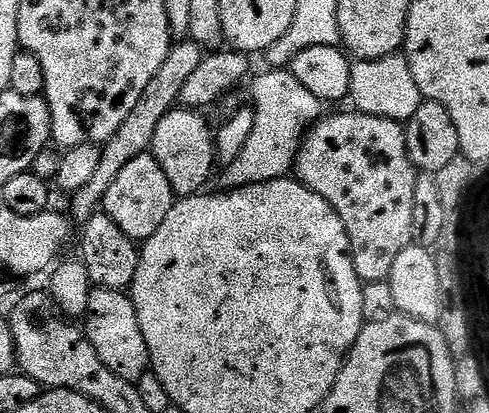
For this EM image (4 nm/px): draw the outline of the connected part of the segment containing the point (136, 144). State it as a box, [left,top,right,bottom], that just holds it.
[73,37,204,221]

